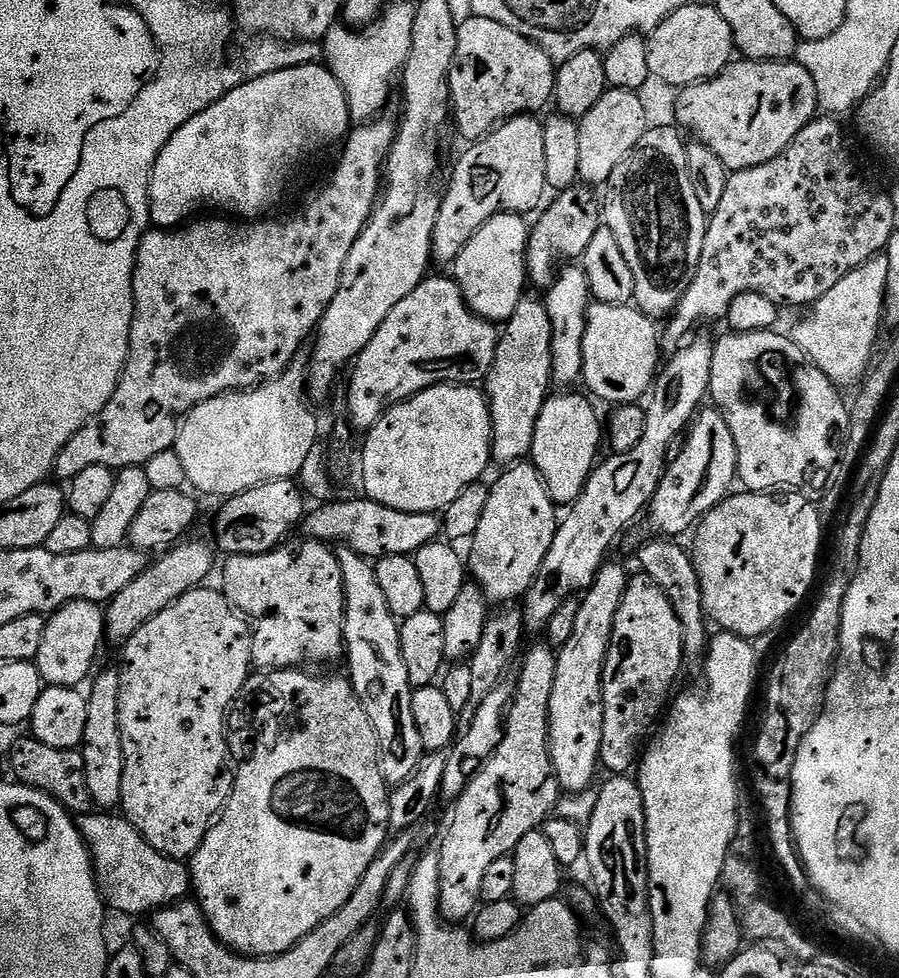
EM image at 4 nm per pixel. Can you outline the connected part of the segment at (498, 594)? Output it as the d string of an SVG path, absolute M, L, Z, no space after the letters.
M517 462L507 469L508 472L505 476L500 476L496 480L496 485L493 483L488 489L488 497L486 498L486 511L482 514L482 522L478 522L478 530L472 535L470 547L472 553L467 553L466 564L470 569L470 576L475 583L480 585L480 589L484 591L484 598L486 601L491 602L493 605L502 604L507 605L507 600L519 601L524 593L534 582L534 578L538 574L538 570L542 566L542 562L546 558L546 554L550 550L550 542L554 542L554 534L556 533L556 526L558 523L558 508L553 504L550 494L546 490L543 480L540 478L540 471L538 471L531 462Z

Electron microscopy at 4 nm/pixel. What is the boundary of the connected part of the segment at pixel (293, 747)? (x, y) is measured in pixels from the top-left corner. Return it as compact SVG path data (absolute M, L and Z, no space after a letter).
M301 670L296 676L295 684L300 684L298 698L304 704L300 715L300 728L292 732L292 736L284 736L280 745L272 748L272 752L263 752L256 756L248 768L238 768L232 785L232 795L224 805L224 811L209 828L202 846L190 857L190 888L194 899L204 911L204 917L212 928L212 933L233 952L249 958L277 956L293 948L298 941L306 938L322 922L326 922L354 894L362 874L374 862L390 836L388 827L388 798L390 786L384 781L380 769L380 751L374 734L374 726L370 726L370 718L366 718L366 710L362 710L362 702L352 689L352 681L340 676L308 676Z

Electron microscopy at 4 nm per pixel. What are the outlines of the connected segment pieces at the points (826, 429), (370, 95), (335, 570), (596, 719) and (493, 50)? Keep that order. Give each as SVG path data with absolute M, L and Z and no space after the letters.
M729 331L714 344L714 362L710 366L710 400L713 405L726 418L726 426L730 426L730 434L734 434L734 446L736 447L736 475L739 483L749 492L775 493L777 490L791 490L796 494L812 493L819 490L832 476L836 463L840 460L840 451L845 451L848 443L848 427L850 426L850 408L842 397L841 389L822 374L822 370L812 367L806 359L804 351L787 335L779 336L779 331L771 332L733 332Z
M389 3L382 13L380 29L373 36L363 36L363 31L353 30L347 23L337 22L324 36L323 63L338 78L346 94L348 114L353 121L371 122L381 115L392 92L392 79L401 75L410 54L410 34L414 30L416 4Z
M304 538L301 541L301 544L285 542L279 548L257 556L228 556L225 559L222 591L237 613L254 625L252 663L260 670L295 668L303 665L303 660L328 664L345 655L344 587L336 552L317 540Z
M605 562L600 567L596 580L583 593L580 600L578 618L574 618L574 630L570 638L559 649L556 657L556 677L554 678L554 694L550 694L550 718L548 719L548 753L552 759L552 770L556 780L565 793L582 792L593 787L592 779L596 776L596 768L600 764L600 743L602 742L602 718L604 717L604 663L610 646L610 638L614 630L614 618L618 614L618 606L624 597L628 585L629 573L624 573L620 564Z
M469 15L467 19L468 20L461 19L456 29L456 49L454 50L452 69L450 70L450 78L448 79L450 94L452 95L450 101L450 116L454 124L456 120L456 128L460 131L461 138L468 140L467 142L475 142L478 140L485 140L486 137L492 135L504 121L512 120L515 116L539 113L539 108L544 108L547 104L550 104L556 90L557 65L537 46L537 44L530 42L522 34L518 34L514 30L502 26L502 22L490 22L490 18L482 18L481 16L474 15Z

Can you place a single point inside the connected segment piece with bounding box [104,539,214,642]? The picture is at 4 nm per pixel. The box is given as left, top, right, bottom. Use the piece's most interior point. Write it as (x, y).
(184, 566)

